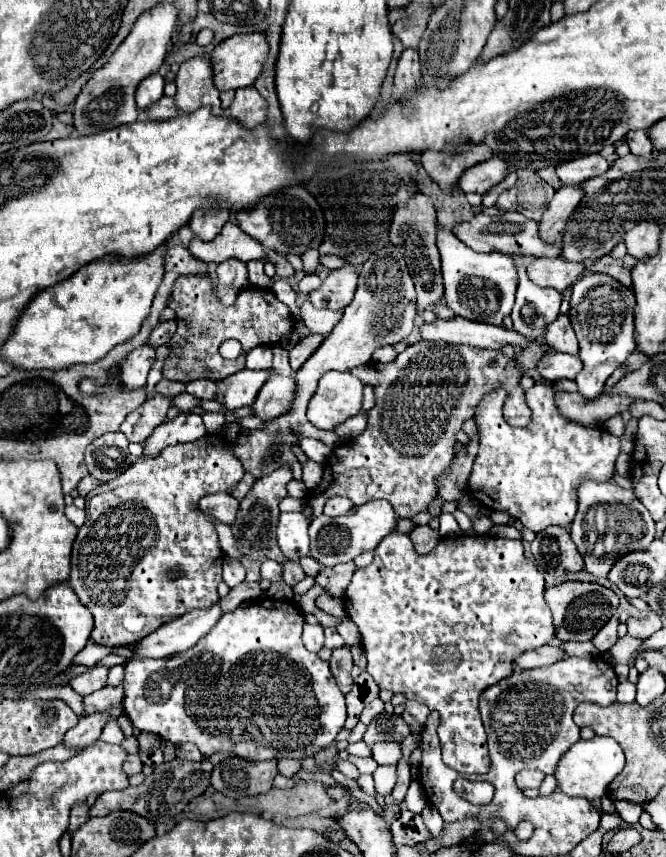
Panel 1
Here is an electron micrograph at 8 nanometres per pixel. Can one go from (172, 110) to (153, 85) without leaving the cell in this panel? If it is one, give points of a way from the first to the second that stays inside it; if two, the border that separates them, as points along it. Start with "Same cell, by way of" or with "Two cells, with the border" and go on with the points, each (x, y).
Two cells, with the border (145, 115), (148, 111), (148, 108), (151, 108), (152, 104), (155, 104), (158, 100), (160, 100), (160, 98), (162, 98), (162, 96), (165, 95)

